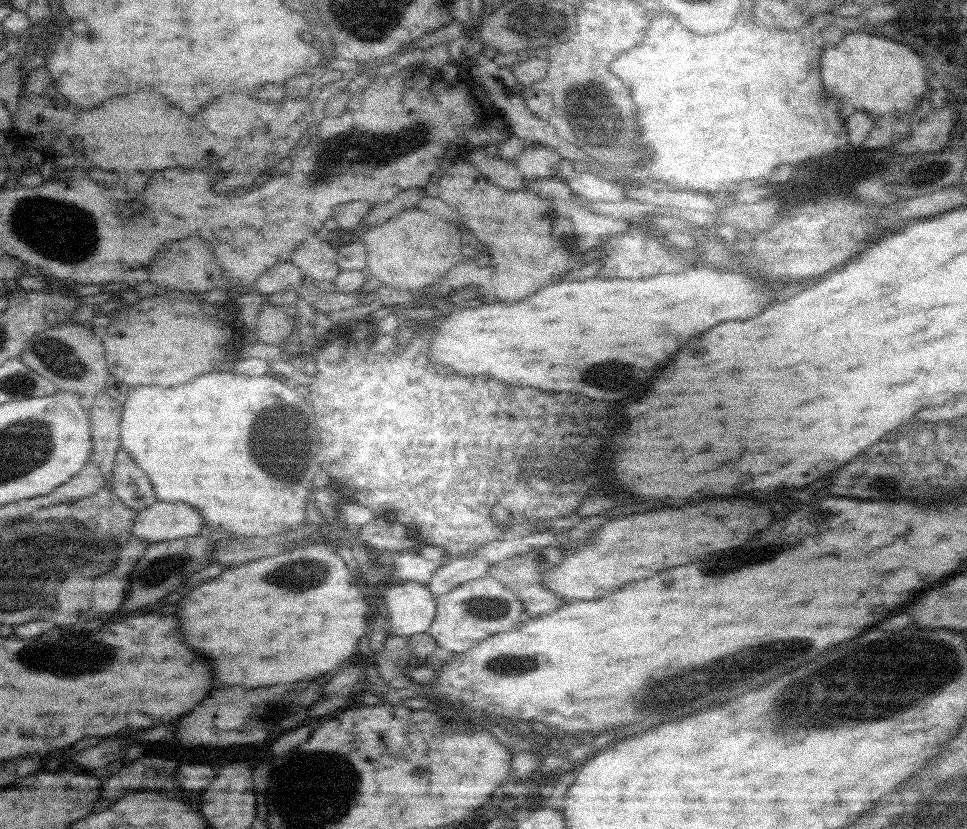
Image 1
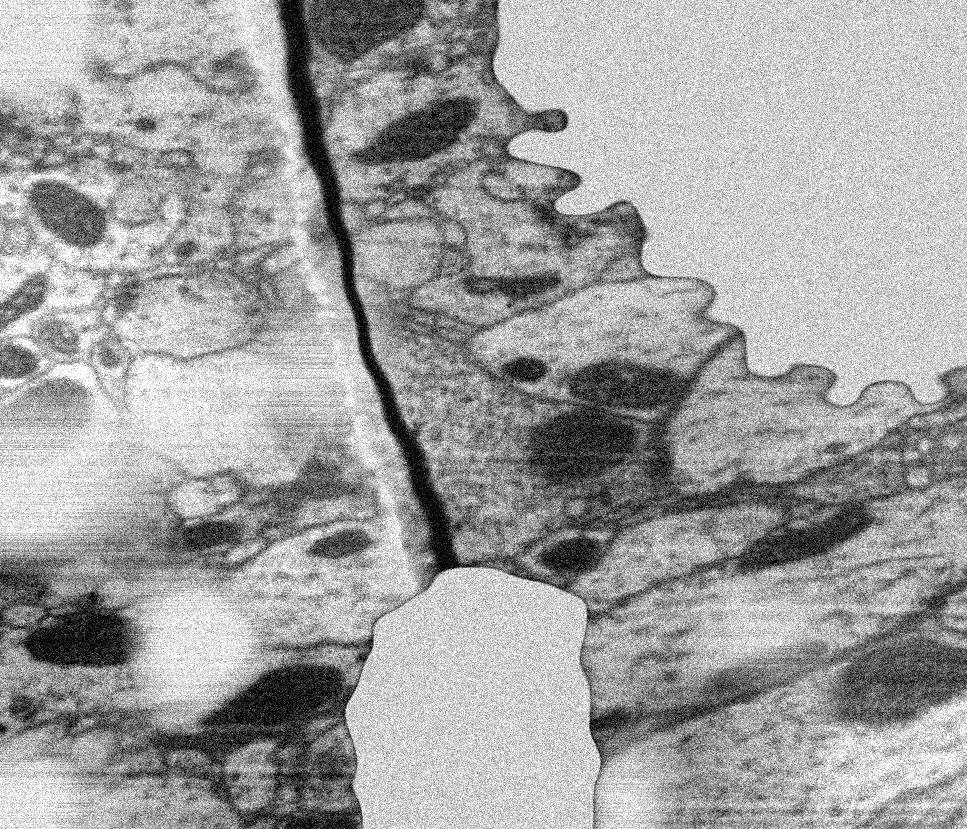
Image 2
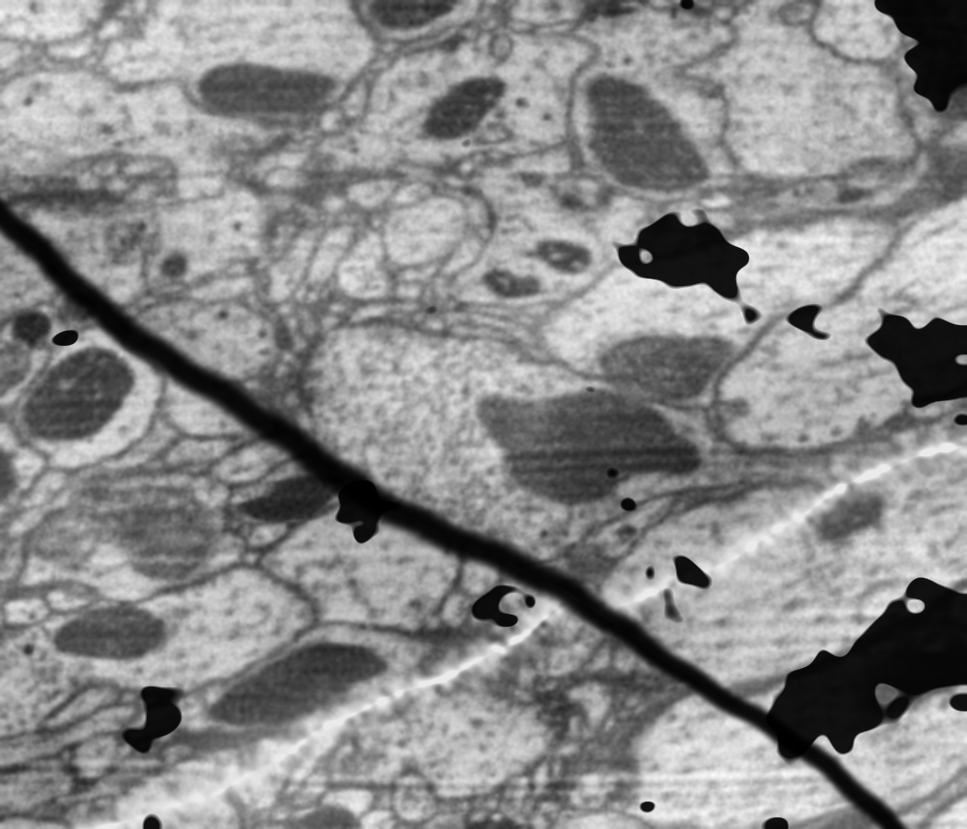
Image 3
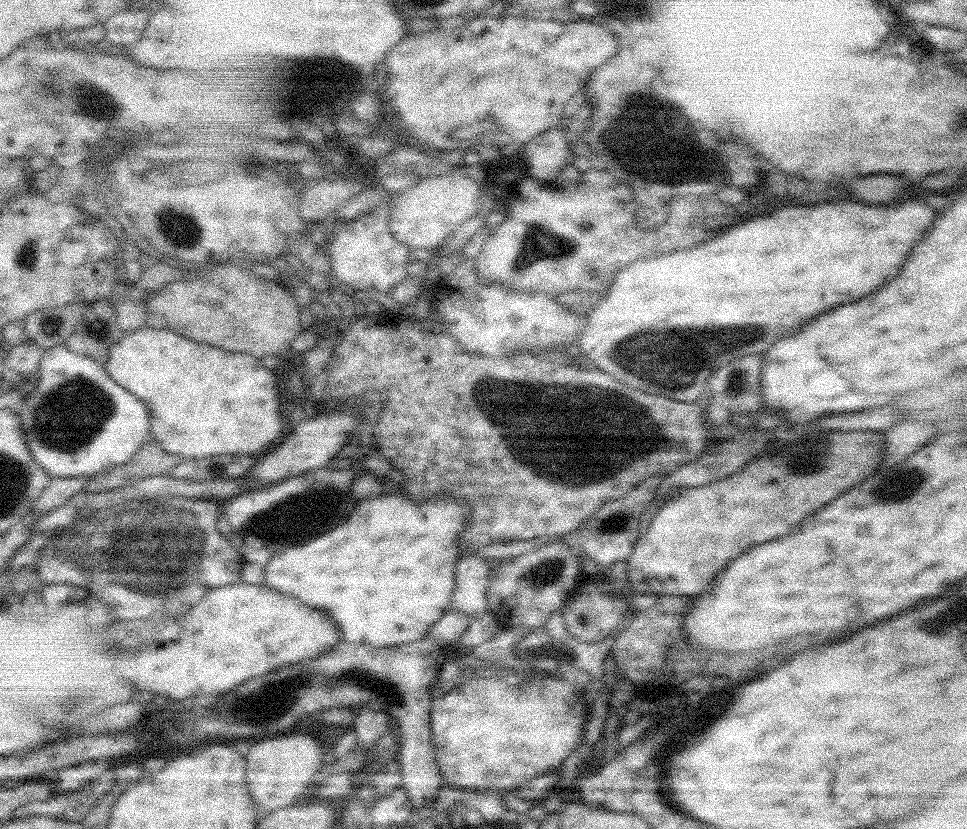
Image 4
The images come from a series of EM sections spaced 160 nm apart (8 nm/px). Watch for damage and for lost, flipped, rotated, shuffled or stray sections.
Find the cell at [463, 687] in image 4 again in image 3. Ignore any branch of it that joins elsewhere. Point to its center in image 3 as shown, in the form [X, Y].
[469, 744]

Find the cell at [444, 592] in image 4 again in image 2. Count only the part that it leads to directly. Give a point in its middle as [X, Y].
[342, 580]

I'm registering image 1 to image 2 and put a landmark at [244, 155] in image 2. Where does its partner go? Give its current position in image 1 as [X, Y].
[226, 171]

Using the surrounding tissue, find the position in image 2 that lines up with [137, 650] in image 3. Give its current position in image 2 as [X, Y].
[124, 655]

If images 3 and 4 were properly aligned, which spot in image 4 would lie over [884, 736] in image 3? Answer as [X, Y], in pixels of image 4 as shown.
[906, 712]

